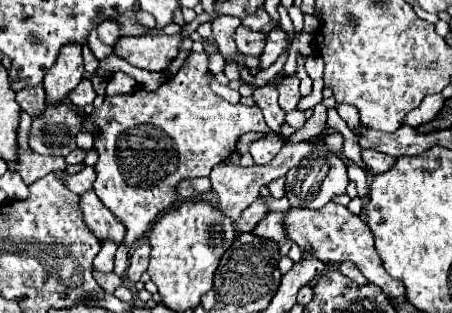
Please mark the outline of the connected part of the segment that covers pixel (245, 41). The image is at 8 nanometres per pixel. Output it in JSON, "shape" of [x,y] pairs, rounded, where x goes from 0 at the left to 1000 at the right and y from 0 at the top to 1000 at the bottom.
{"shape":[[[531,80],[531,86],[522,93],[518,125],[522,125],[522,144],[527,144],[527,157],[531,157],[535,169],[553,169],[553,176],[571,176],[571,182],[580,176],[588,112],[562,105],[562,99],[553,99],[549,86]]]}

